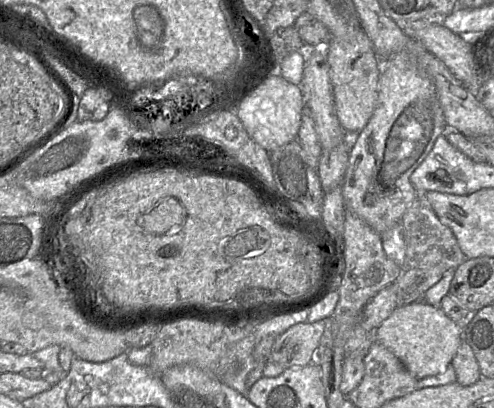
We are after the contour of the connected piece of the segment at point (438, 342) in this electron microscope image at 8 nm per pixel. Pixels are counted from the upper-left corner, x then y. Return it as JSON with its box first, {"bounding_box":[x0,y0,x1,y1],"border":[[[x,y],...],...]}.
{"bounding_box":[375,302,462,380],"border":[[[418,302],[398,306],[375,331],[375,340],[388,348],[417,380],[444,372],[462,338],[462,330],[440,306]]]}

